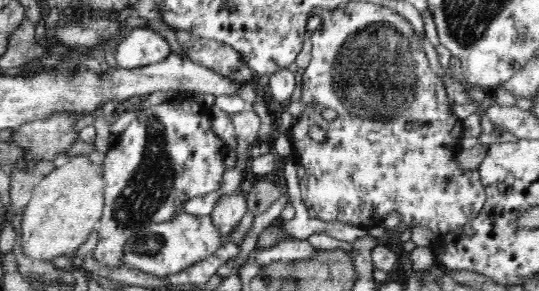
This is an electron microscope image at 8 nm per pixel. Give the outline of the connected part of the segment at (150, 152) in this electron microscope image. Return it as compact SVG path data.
M187 97L182 100L182 104L168 101L142 110L126 130L119 134L117 142L112 144L103 161L105 206L99 220L98 243L92 252L93 257L106 266L120 267L127 240L132 235L148 228L149 224L172 220L177 213L183 212L183 204L187 200L220 191L222 176L226 172L226 153L225 144L212 130L210 109L206 105Z

